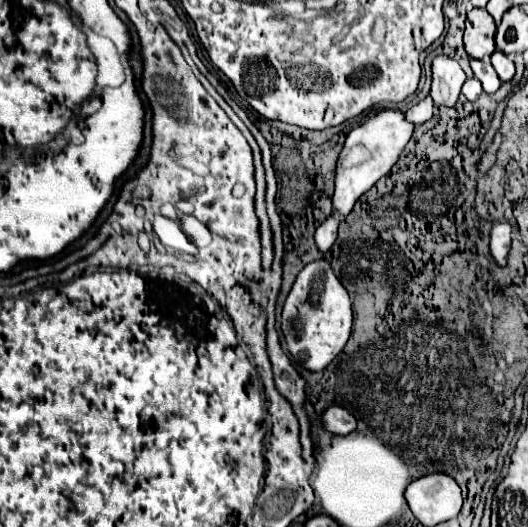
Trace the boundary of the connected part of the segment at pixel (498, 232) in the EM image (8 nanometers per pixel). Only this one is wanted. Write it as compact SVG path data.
M495 224L491 230L491 256L497 266L505 266L507 254L511 246L511 226L509 224Z

